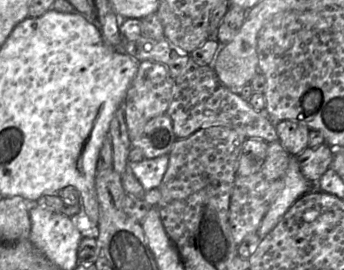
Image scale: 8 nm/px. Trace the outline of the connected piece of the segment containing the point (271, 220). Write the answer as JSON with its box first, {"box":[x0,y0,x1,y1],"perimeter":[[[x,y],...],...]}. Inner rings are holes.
{"box":[257,155,313,239],"perimeter":[[[291,155],[285,173],[284,185],[266,212],[257,231],[260,239],[265,237],[280,221],[291,205],[313,189],[300,170],[297,156]]]}

